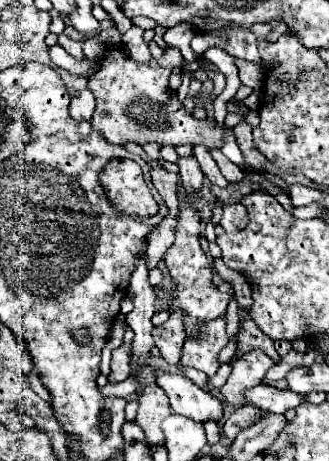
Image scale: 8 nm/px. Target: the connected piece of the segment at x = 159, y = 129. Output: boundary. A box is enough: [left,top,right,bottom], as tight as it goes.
[88,45,224,150]

